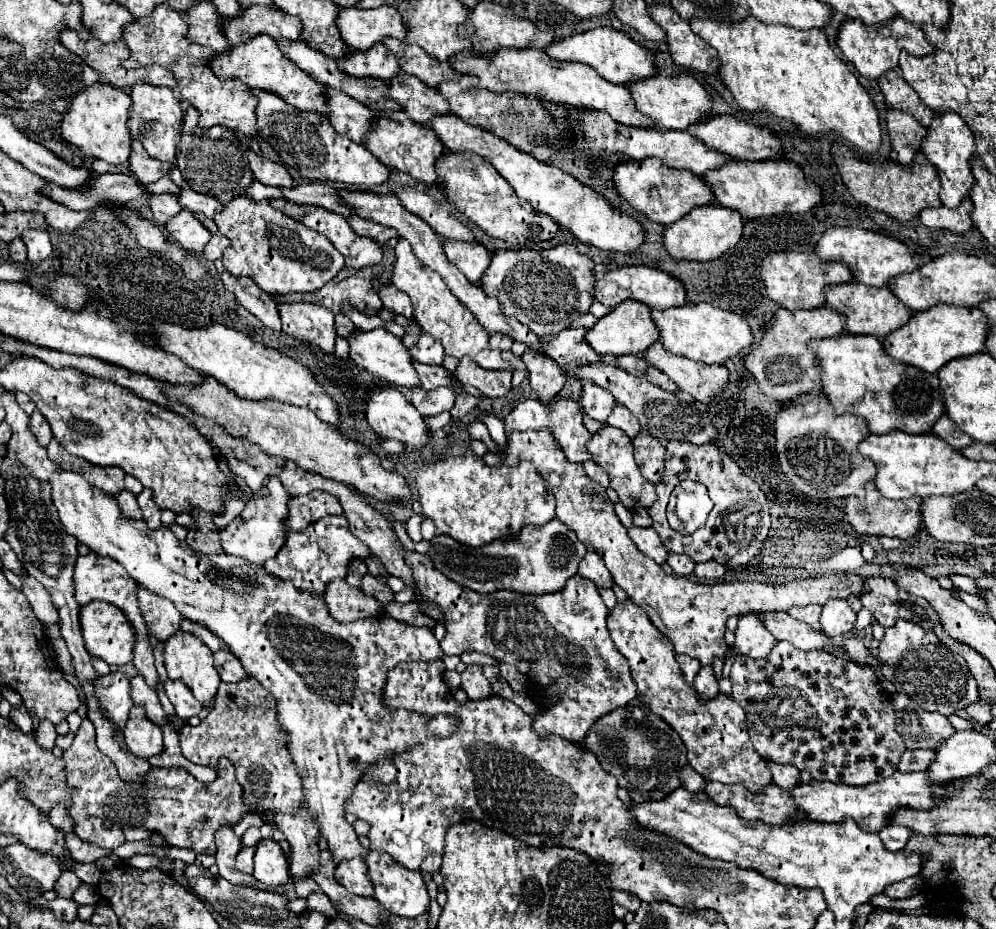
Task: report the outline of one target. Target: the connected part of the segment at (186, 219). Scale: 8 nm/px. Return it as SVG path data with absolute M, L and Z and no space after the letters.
M183 210L175 218L171 218L165 224L165 228L169 230L171 238L189 252L201 252L211 238L211 232L187 210Z

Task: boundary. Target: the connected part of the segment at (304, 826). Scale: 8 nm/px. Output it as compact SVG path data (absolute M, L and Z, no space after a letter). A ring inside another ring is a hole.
M247 676L235 684L219 684L215 706L199 726L185 724L179 732L181 752L187 760L203 766L215 766L219 758L227 756L235 764L235 776L243 784L243 800L265 818L265 812L273 812L273 820L291 844L291 872L295 876L309 876L319 868L319 828L315 818L305 808L303 784L291 760L287 746L279 736L277 710L263 686Z

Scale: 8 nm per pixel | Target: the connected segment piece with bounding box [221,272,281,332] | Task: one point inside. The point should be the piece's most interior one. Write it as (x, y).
(259, 303)

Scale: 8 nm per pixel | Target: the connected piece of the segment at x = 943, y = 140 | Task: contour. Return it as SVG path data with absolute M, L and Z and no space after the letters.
M947 112L943 116L935 116L929 132L927 132L927 140L923 142L923 152L927 156L927 160L931 164L937 166L939 176L941 176L941 202L949 208L957 208L963 200L963 196L969 196L975 176L971 172L971 160L975 158L975 138L971 128L955 114L955 112Z

